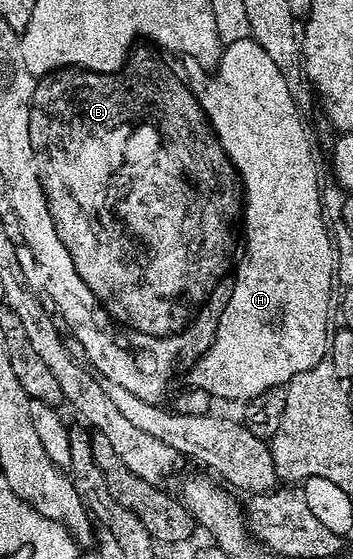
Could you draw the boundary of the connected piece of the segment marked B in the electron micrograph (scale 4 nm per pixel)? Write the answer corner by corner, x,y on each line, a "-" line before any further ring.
139,46
132,48
123,66
117,71
100,73
74,67
60,67
58,71
49,71
42,76
31,99
29,145
32,146
36,172
39,174
45,200
48,201
57,236
69,251
78,276
85,281
85,285
94,293
100,305
115,323
132,332
155,336
177,335
188,330
196,312
214,293
214,287
228,278
236,262
237,252
241,247
245,192
238,169
231,164
231,158
219,143
219,138
216,137
202,105
191,92
190,86
170,71
170,62
163,61
147,48

